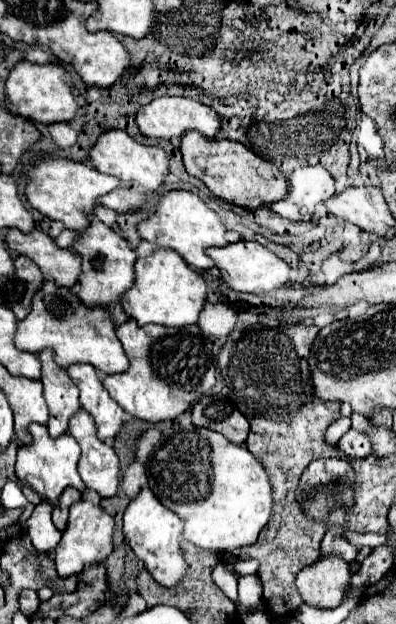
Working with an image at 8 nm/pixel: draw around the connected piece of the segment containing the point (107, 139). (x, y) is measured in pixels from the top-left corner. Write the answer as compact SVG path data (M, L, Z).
M123 130L105 132L97 140L95 148L91 150L91 162L99 172L117 176L119 180L123 180L123 184L131 184L131 188L119 188L119 192L111 192L103 196L101 204L113 208L115 212L133 212L151 204L157 190L165 184L165 178L169 174L169 160L171 160L171 154L165 152L163 148L139 144Z

